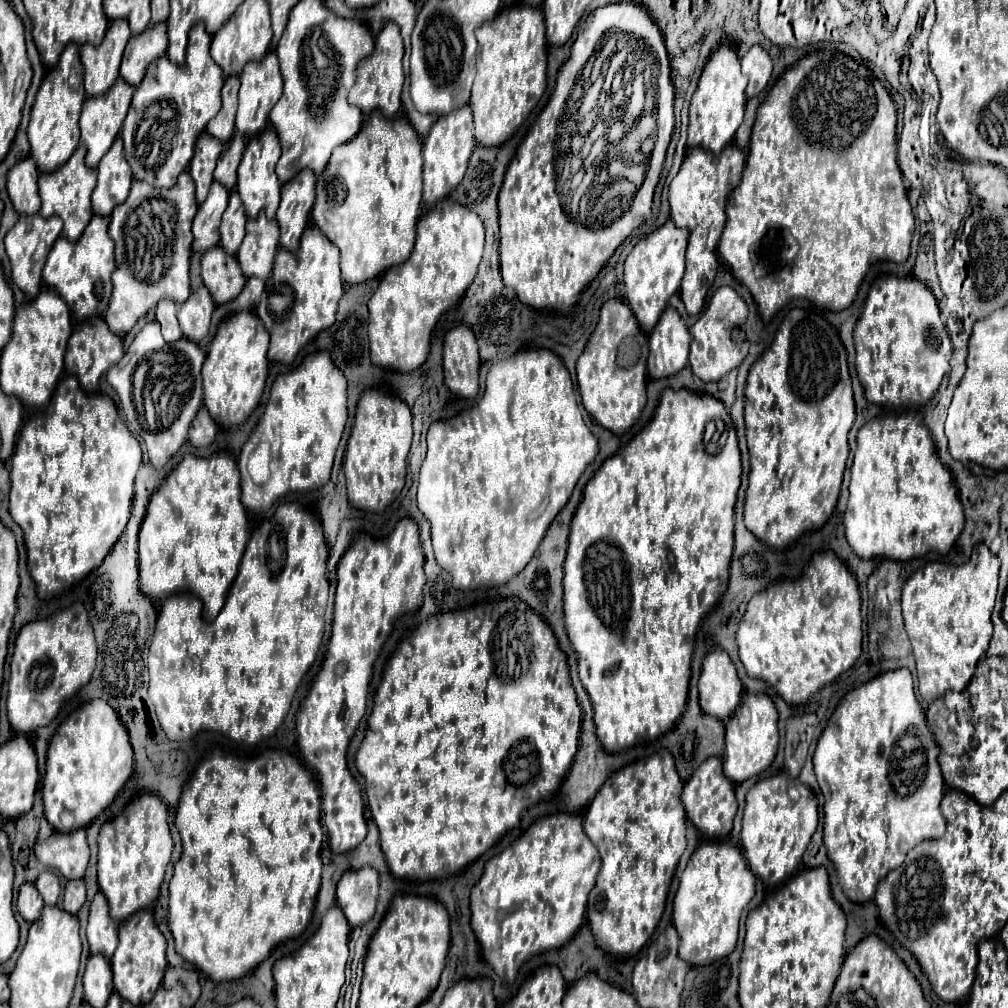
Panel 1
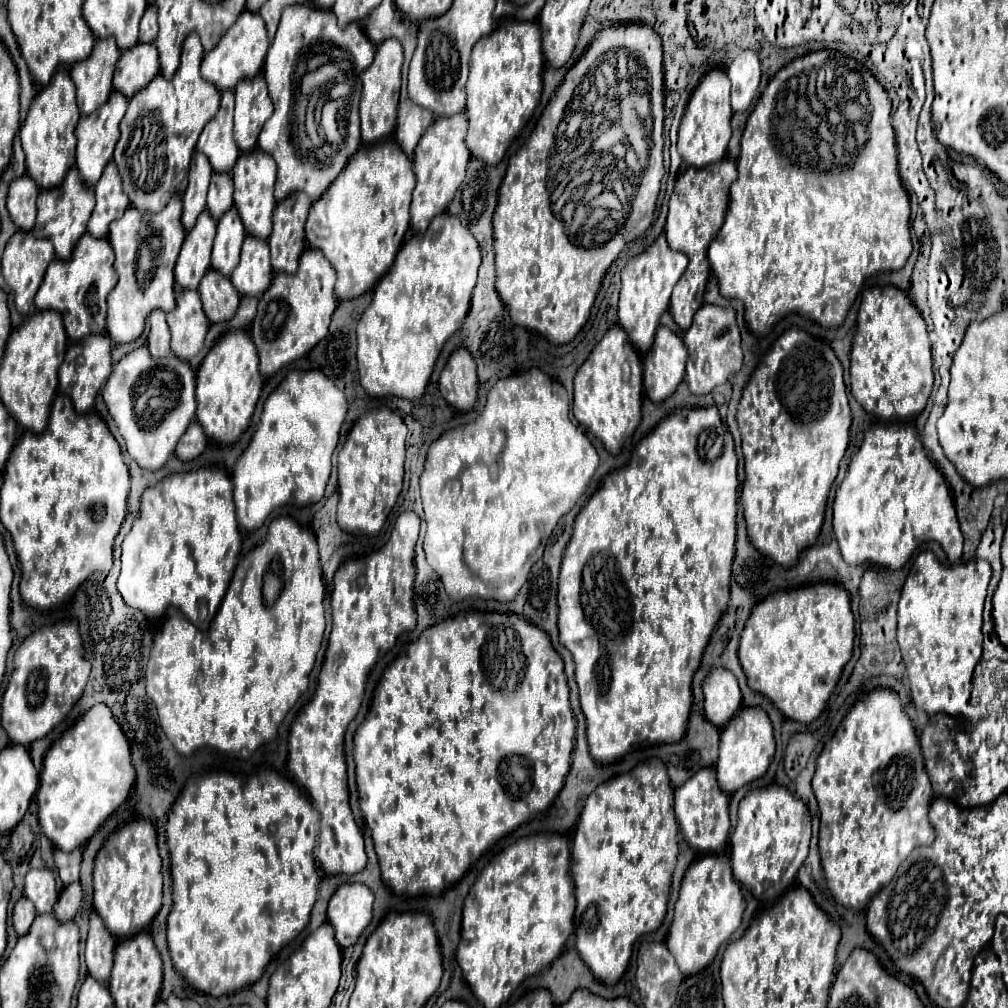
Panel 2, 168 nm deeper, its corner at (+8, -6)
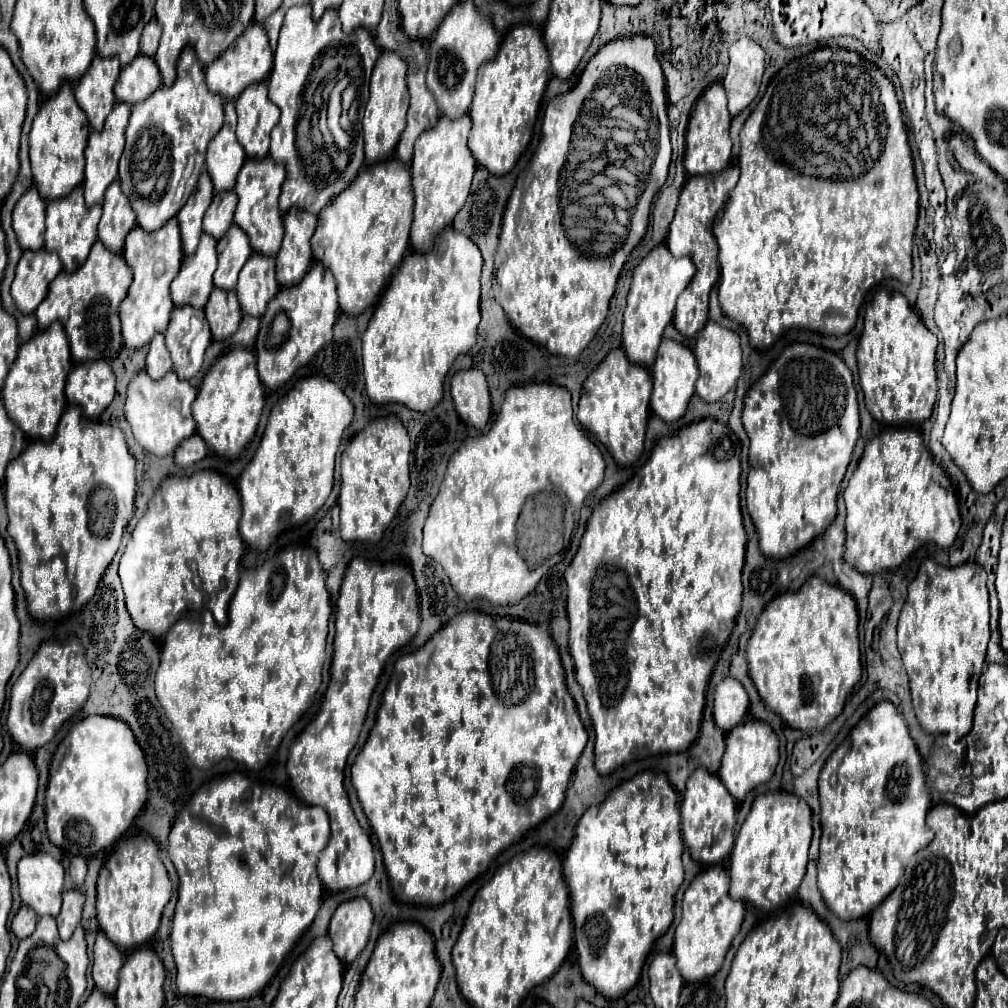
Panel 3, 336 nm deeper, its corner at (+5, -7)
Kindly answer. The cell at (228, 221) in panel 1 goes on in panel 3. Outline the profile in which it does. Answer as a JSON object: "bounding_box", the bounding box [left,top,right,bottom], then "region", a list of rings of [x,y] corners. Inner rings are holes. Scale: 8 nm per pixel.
{"bounding_box":[214,227,252,291],"region":[[[230,227],[230,231],[218,241],[218,269],[214,273],[214,285],[224,291],[232,291],[238,281],[238,273],[252,255],[252,247],[246,233],[240,227]]]}

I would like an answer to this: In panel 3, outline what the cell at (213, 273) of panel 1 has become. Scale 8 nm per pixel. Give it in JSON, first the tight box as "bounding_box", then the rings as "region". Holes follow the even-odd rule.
{"bounding_box":[204,289,242,341],"region":[[[222,289],[212,291],[204,313],[212,329],[212,341],[224,341],[230,335],[234,335],[242,319],[242,309],[238,307],[234,291]]]}

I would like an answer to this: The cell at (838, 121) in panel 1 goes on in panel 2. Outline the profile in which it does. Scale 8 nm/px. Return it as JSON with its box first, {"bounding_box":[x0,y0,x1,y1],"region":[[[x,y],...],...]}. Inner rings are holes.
{"bounding_box":[709,50,911,336],"region":[[[817,50],[817,52],[809,52],[793,62],[789,62],[787,66],[783,66],[773,80],[767,84],[767,88],[763,90],[759,102],[755,104],[755,110],[751,112],[743,138],[741,138],[741,156],[737,162],[739,168],[739,178],[731,184],[729,188],[729,210],[725,216],[725,226],[721,226],[717,238],[711,242],[709,246],[709,262],[711,268],[719,280],[719,290],[725,298],[739,298],[745,304],[745,320],[751,328],[751,332],[763,336],[767,334],[777,320],[781,320],[783,316],[787,316],[789,312],[797,312],[803,314],[815,322],[819,322],[825,328],[837,328],[843,324],[851,304],[855,302],[861,284],[867,276],[877,274],[877,272],[887,272],[887,270],[901,270],[911,254],[911,240],[909,240],[909,196],[905,192],[905,188],[901,186],[899,174],[897,174],[897,150],[895,150],[895,136],[893,136],[893,128],[891,128],[891,100],[887,96],[887,92],[883,90],[883,86],[871,76],[871,72],[857,62],[855,58],[843,56],[839,52],[831,52],[831,50]],[[799,100],[807,100],[813,106],[815,116],[819,118],[819,128],[811,128],[807,118],[799,116]],[[795,130],[803,130],[805,140],[809,140],[807,144],[795,144],[793,132]]]}

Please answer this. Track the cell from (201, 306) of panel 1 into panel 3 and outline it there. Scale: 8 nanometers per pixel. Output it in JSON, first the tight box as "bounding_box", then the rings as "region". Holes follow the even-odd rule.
{"bounding_box":[164,307,212,379],"region":[[[196,307],[174,309],[164,337],[178,379],[194,377],[202,367],[206,347],[212,343],[204,311]]]}

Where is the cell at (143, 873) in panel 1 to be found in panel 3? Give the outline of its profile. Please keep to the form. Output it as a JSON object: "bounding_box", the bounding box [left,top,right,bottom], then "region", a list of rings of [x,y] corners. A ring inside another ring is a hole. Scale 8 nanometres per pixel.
{"bounding_box":[96,835,172,951],"region":[[[132,835],[122,839],[104,863],[98,877],[96,917],[106,937],[120,949],[128,951],[150,941],[158,927],[164,905],[172,895],[172,883],[166,867],[158,857],[158,845],[148,835]]]}

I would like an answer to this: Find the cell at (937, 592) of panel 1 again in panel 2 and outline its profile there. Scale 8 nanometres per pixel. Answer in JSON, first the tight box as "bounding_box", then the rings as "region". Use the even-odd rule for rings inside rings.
{"bounding_box":[897,552,991,714],"region":[[[921,552],[903,584],[903,592],[899,598],[899,626],[897,640],[903,654],[903,662],[907,662],[911,698],[917,710],[925,710],[927,714],[961,714],[969,704],[971,696],[971,676],[975,664],[981,658],[981,614],[983,602],[987,594],[987,586],[991,580],[991,564],[985,560],[971,560],[963,566],[945,568],[939,564],[933,552]]]}

